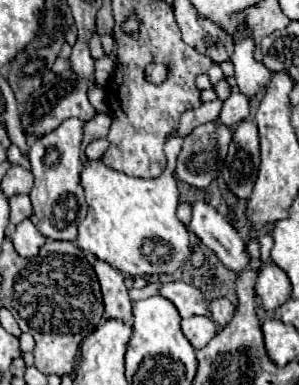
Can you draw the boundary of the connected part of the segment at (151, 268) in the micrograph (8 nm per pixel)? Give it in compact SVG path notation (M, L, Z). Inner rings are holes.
M177 130L169 134L164 145L167 168L159 178L151 180L133 178L107 168L101 160L91 160L91 164L81 172L81 184L89 206L87 218L79 224L77 244L81 250L95 254L99 260L133 278L147 274L173 274L189 260L191 242L187 226L177 218L179 188L173 176L181 144L183 138Z

